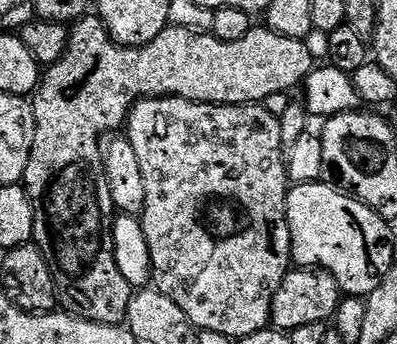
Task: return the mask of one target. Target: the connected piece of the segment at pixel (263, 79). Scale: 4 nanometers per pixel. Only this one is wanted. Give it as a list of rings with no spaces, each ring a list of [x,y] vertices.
[[[97,16],[79,18],[69,27],[70,39],[66,45],[64,56],[60,56],[60,60],[56,60],[56,64],[45,67],[42,81],[38,83],[38,88],[32,95],[36,128],[34,129],[34,139],[32,140],[32,156],[28,156],[28,168],[24,179],[26,191],[32,200],[32,212],[36,212],[33,245],[37,246],[52,272],[52,280],[58,293],[58,306],[65,313],[81,318],[84,322],[99,322],[105,326],[121,326],[126,320],[128,304],[136,293],[135,287],[130,286],[128,280],[124,280],[120,268],[116,268],[116,252],[114,251],[114,219],[116,211],[112,200],[112,192],[108,188],[106,169],[102,164],[103,147],[100,145],[100,139],[103,136],[110,136],[115,132],[121,131],[126,125],[126,119],[130,116],[130,109],[137,102],[141,102],[143,98],[183,98],[189,102],[206,102],[209,106],[249,106],[251,104],[262,104],[266,97],[276,93],[290,92],[293,86],[301,87],[305,83],[306,77],[316,66],[314,54],[306,47],[307,43],[300,38],[280,36],[275,30],[269,28],[261,29],[252,28],[248,32],[248,36],[244,36],[244,40],[225,42],[214,37],[213,33],[210,32],[189,30],[183,26],[169,25],[164,32],[160,32],[160,36],[156,36],[156,40],[152,40],[152,44],[127,48],[118,45],[118,43],[110,39],[106,26],[101,18]]]

